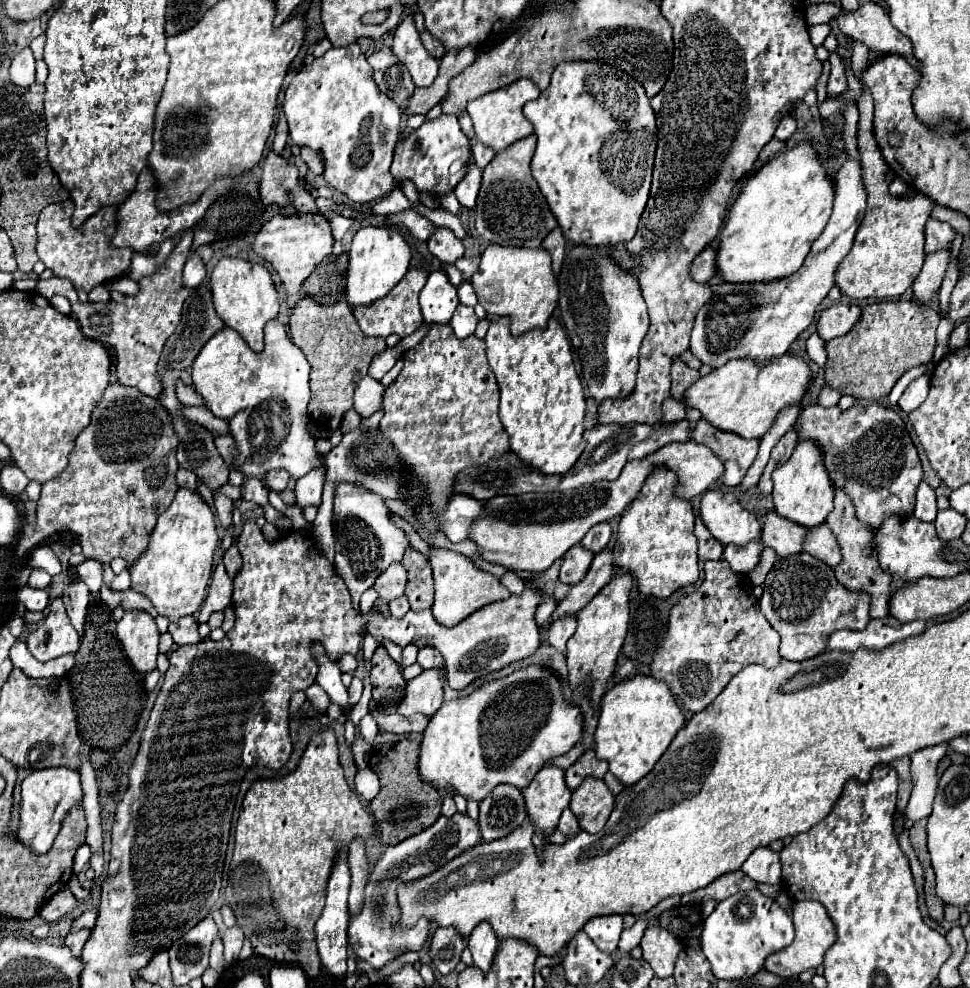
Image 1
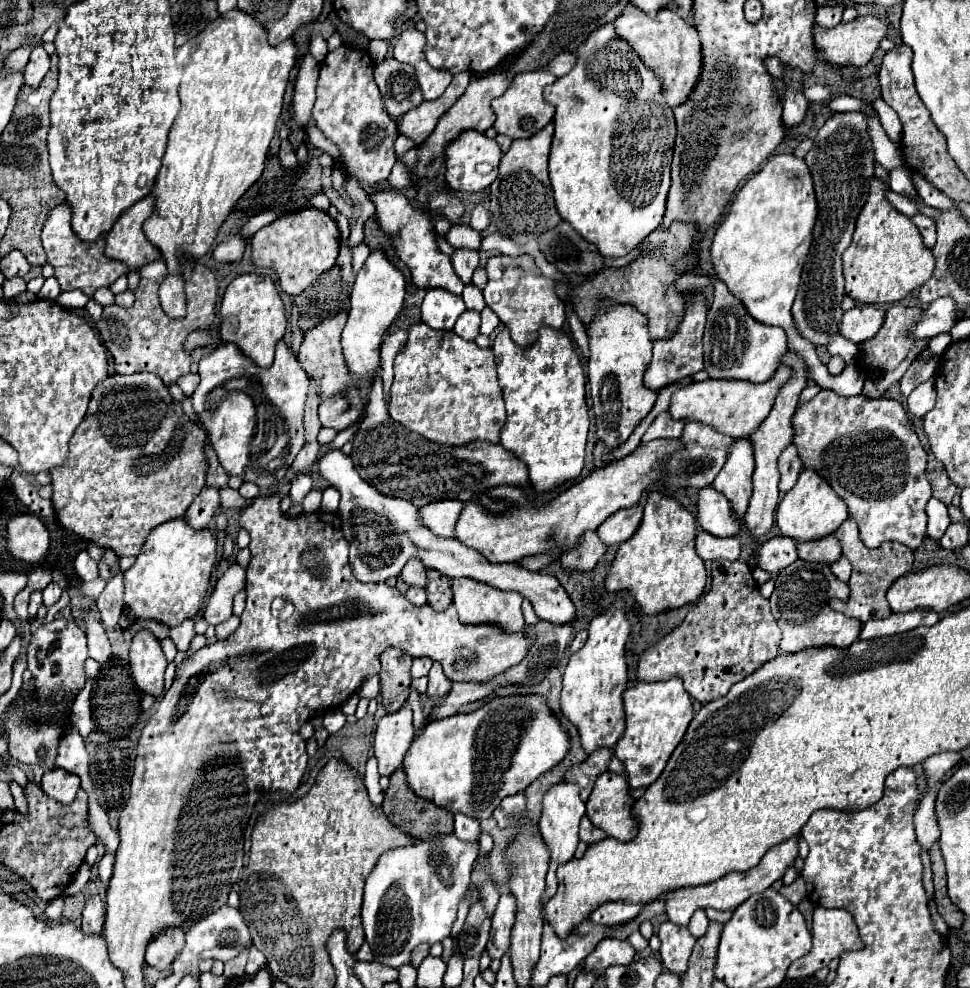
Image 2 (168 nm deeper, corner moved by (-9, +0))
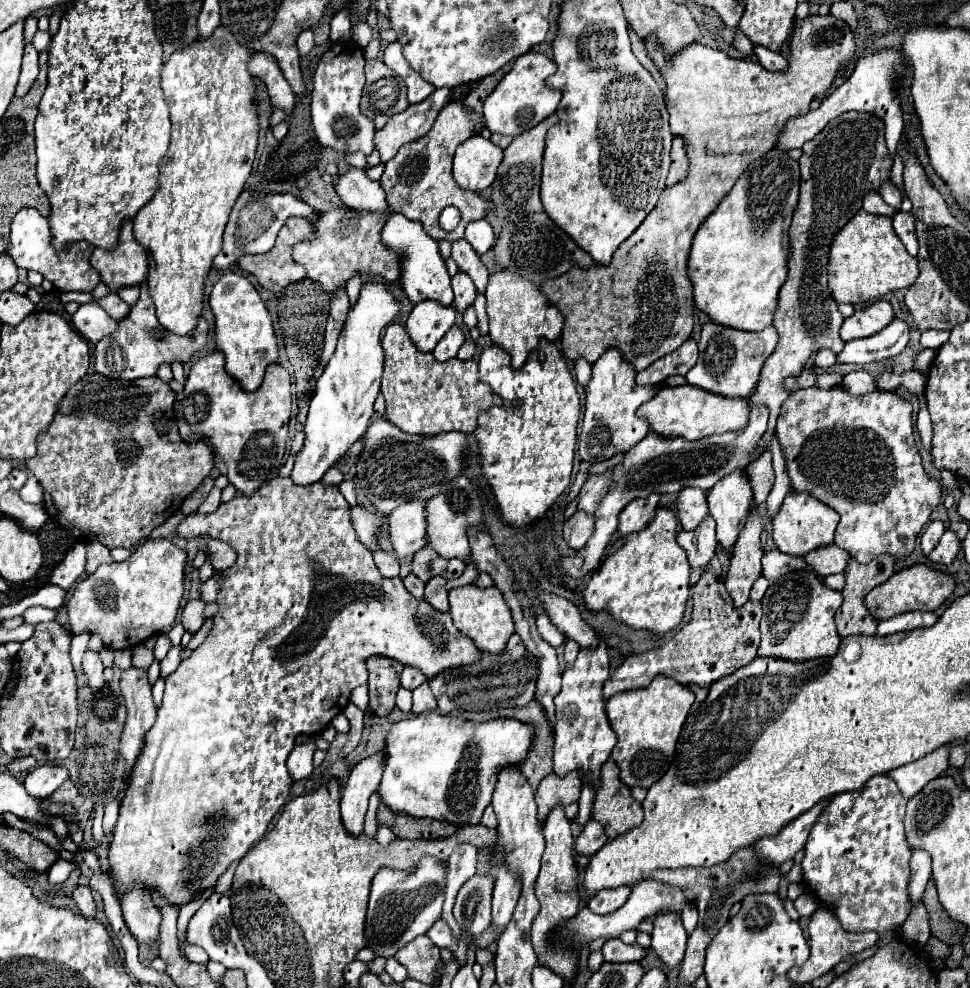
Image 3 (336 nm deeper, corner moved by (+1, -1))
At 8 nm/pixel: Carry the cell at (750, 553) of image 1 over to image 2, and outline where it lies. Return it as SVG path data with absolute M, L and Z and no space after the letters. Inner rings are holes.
M776 535L766 539L764 543L758 543L754 549L754 555L756 555L756 567L762 567L764 571L776 575L798 559L796 541L784 535Z

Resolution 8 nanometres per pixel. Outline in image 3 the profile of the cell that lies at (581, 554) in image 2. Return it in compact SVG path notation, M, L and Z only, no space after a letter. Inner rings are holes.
M576 512L564 522L564 538L570 548L580 550L594 530L594 518L586 516L586 512Z

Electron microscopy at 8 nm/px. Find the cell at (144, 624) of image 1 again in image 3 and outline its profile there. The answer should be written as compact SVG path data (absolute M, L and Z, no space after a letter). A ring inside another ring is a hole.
M130 668L122 672L120 688L128 712L120 738L120 754L124 758L122 778L126 784L126 776L130 776L130 768L134 768L134 760L138 760L138 752L142 750L142 740L154 726L156 706L152 702L152 688L148 684L146 670Z

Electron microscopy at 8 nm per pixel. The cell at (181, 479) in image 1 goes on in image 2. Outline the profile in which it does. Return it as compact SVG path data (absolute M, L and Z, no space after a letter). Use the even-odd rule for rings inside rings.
M204 487L200 495L194 499L192 507L188 507L186 517L194 529L204 529L210 525L218 509L220 509L220 493L214 487Z

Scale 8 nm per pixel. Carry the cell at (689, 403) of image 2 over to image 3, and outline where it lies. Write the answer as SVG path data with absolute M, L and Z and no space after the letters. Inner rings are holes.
M664 386L650 402L642 404L638 410L638 416L648 420L652 432L660 434L662 438L686 438L686 440L700 440L712 434L724 434L730 430L740 430L748 424L748 402L744 398L724 398L718 394L710 394L706 390L700 390L696 386Z

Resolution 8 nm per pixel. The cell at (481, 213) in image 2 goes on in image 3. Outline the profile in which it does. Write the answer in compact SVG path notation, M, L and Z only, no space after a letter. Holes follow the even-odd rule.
M476 220L476 222L470 222L470 226L466 228L466 240L472 244L476 254L482 256L494 246L496 236L492 232L492 226L486 220Z

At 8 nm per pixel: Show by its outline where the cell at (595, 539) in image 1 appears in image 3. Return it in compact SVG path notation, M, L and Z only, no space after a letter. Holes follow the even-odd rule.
M650 494L646 498L632 500L620 514L618 532L626 536L626 534L640 532L642 528L646 528L646 524L650 524L650 520L658 508L658 502L660 502L660 494Z

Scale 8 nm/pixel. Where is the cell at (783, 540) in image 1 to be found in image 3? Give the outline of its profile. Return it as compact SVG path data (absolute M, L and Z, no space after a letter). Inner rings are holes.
M836 544L818 548L818 550L814 550L814 552L810 552L810 554L804 556L804 560L820 576L830 576L830 574L844 572L848 558L850 558L850 554L846 550L842 550L842 548L838 548Z

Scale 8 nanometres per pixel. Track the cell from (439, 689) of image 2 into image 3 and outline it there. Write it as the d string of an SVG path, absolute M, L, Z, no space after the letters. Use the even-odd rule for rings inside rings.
M428 684L418 686L412 692L412 696L414 696L414 706L412 706L412 712L414 714L422 714L422 712L428 712L428 710L436 710L436 700L434 700Z

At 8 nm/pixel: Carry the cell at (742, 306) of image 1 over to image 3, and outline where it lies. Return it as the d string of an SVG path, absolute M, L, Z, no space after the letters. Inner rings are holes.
M708 322L702 328L702 336L698 342L700 358L696 366L686 374L688 384L702 388L706 392L724 396L724 398L748 398L754 390L760 370L766 358L774 352L778 344L778 334L764 334L762 332L742 332L734 328L724 328L720 324Z

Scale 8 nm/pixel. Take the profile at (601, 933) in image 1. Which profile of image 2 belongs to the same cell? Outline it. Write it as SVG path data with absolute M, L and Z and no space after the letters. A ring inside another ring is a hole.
M604 903L600 905L590 919L598 925L606 925L606 927L618 927L624 923L630 923L638 913L642 911L640 903Z

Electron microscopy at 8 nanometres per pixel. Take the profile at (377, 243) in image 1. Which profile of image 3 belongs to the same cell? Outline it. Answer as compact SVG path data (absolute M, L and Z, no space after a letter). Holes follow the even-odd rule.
M364 284L358 304L348 312L348 320L342 328L338 346L324 374L318 378L316 392L310 402L308 418L304 424L304 446L296 454L292 482L308 486L320 482L328 468L332 468L348 448L360 440L368 428L374 412L374 402L380 392L384 354L380 346L380 332L398 314L396 298L386 290L384 284Z

